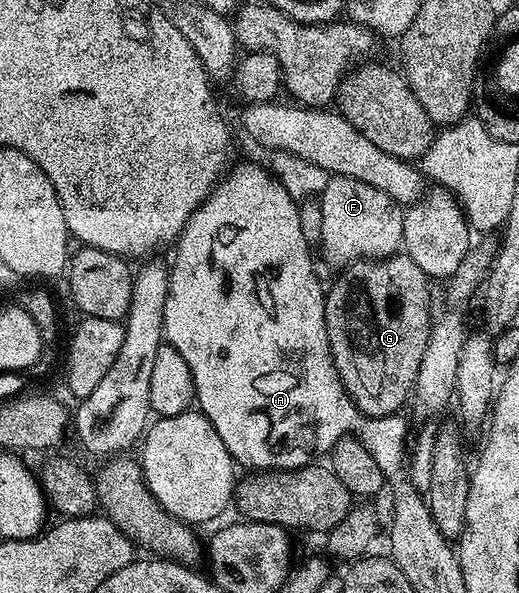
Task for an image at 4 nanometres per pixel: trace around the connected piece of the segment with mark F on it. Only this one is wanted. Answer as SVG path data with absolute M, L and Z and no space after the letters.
M332 176L318 199L322 210L319 247L324 248L324 256L330 263L347 266L355 260L394 256L401 251L405 209L382 194L382 190L374 190L374 186L354 178Z

